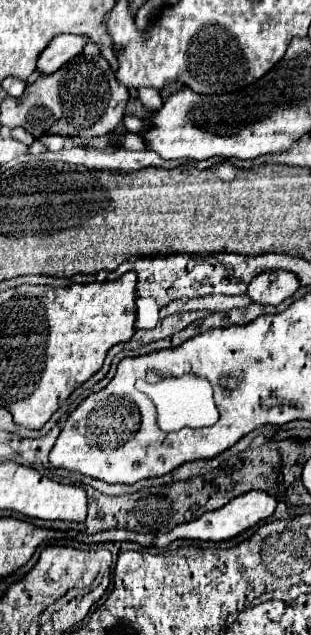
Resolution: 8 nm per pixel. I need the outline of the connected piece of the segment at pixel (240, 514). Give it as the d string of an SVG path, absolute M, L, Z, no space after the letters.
M248 491L248 493L244 493L244 495L236 497L236 499L232 499L230 503L226 503L226 505L224 505L222 509L218 509L218 511L204 513L200 519L190 521L190 523L182 523L168 533L159 533L153 541L147 545L147 547L166 547L172 541L179 539L226 541L226 539L232 539L232 537L240 535L242 531L250 529L250 527L252 527L252 525L256 525L258 521L268 519L268 517L274 513L276 505L278 505L278 503L276 503L276 499L274 499L272 495L268 495L268 493L264 493L264 491Z

